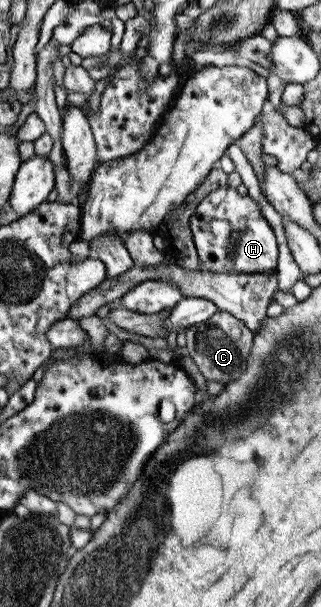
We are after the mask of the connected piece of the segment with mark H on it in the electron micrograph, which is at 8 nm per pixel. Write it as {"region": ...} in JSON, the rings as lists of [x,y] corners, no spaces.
{"region":[[[222,187],[208,193],[198,203],[194,215],[190,215],[190,230],[194,236],[194,244],[198,251],[201,267],[198,271],[209,273],[267,273],[276,269],[279,259],[279,248],[274,230],[262,215],[262,207],[249,195],[237,193],[236,188]]]}

